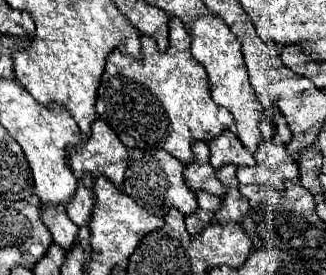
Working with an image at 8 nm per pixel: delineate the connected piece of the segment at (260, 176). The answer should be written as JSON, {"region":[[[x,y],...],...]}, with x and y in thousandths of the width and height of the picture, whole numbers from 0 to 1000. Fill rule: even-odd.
{"region":[[[834,433],[798,440],[798,484],[810,513],[779,556],[785,600],[730,607],[724,644],[748,673],[828,673],[840,687],[871,687],[871,658],[914,665],[914,593],[877,556],[877,520],[890,513],[890,469],[871,447],[840,447]]]}

